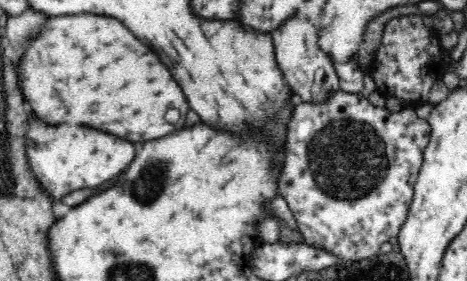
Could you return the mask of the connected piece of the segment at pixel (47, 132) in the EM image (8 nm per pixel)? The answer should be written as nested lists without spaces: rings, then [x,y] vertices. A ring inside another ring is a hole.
[[[38,120],[30,122],[27,157],[39,185],[53,200],[60,201],[74,190],[96,188],[106,180],[118,176],[134,160],[134,144],[118,136],[76,126],[46,126]]]

